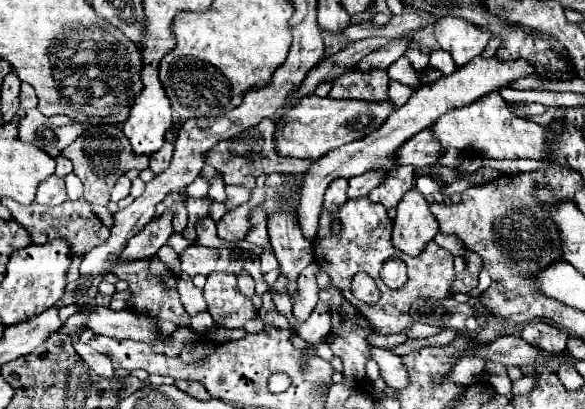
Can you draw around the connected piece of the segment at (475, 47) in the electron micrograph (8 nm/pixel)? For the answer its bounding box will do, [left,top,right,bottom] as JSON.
[434,17,492,67]

